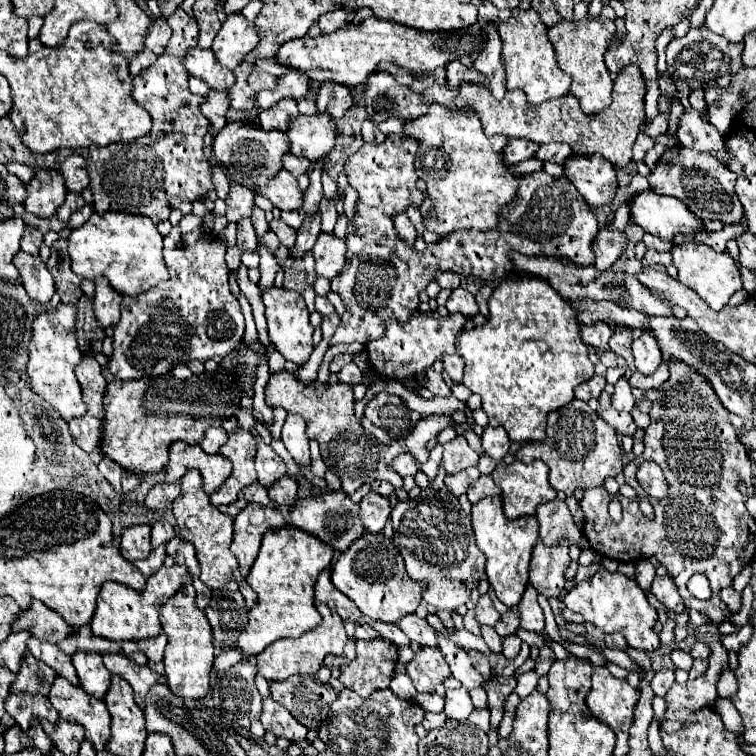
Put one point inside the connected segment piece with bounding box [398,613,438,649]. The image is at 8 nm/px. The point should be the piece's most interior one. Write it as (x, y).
(419, 631)

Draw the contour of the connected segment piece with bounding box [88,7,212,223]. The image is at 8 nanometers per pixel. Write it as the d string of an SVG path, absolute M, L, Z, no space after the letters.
M178 7L168 17L168 25L174 35L166 51L152 67L148 67L148 71L142 71L132 79L134 101L154 119L150 135L128 145L114 143L106 147L90 147L90 189L94 195L94 211L100 215L110 209L148 215L154 223L160 223L166 221L182 201L192 203L212 189L210 165L202 151L202 139L208 133L210 123L198 109L204 97L198 97L188 89L188 71L184 67L186 51L198 45L198 23L192 15Z

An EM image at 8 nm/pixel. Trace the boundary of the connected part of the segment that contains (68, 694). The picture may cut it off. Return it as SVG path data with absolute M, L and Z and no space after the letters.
M56 675L48 699L52 701L60 717L82 723L86 739L92 741L96 751L104 749L104 743L108 741L110 723L102 699L92 697L80 685L68 683L68 679L64 679L62 675Z

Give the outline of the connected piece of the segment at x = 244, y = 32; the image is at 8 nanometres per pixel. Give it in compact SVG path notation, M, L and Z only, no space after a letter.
M230 13L212 43L212 51L222 67L236 69L258 41L254 23L250 23L242 13Z

